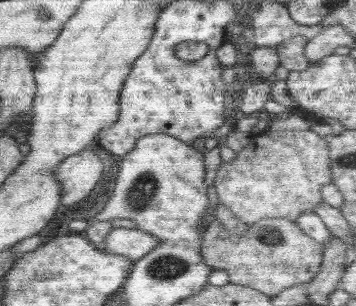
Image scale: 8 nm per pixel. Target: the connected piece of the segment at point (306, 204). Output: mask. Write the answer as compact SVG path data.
M270 130L253 135L250 143L237 153L231 162L219 165L213 187L219 204L223 204L245 225L265 218L287 218L295 222L303 212L314 212L317 204L323 203L321 187L333 183L330 170L329 146L323 137L312 130Z

